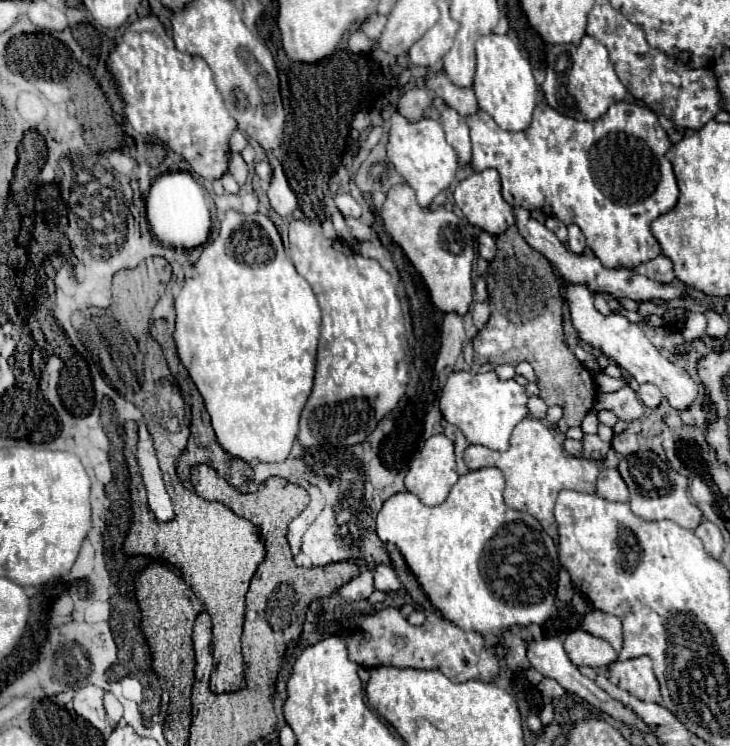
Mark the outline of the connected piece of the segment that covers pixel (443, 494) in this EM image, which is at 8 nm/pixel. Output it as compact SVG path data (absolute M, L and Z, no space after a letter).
M437 434L437 436L431 436L423 444L419 454L413 458L411 468L405 476L405 488L407 488L407 492L415 494L425 506L439 506L451 492L457 478L459 478L459 474L457 474L457 466L455 466L453 442L445 434Z

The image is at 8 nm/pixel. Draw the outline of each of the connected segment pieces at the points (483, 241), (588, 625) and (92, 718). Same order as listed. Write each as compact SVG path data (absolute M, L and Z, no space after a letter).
M481 232L479 238L477 238L477 250L479 250L479 256L485 258L487 262L491 262L495 258L495 238L487 232Z
M591 610L585 620L583 620L583 630L599 636L607 642L611 642L611 646L619 652L621 650L621 620L613 614L605 614L601 610Z
M87 684L85 688L77 690L73 696L73 704L75 704L75 712L79 716L83 716L85 720L89 720L97 730L103 730L107 726L107 712L103 708L101 696L103 696L103 688Z

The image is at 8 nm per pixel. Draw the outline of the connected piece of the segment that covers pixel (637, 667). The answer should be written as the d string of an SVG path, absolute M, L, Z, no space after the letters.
M647 656L609 664L609 680L643 702L661 702L659 684Z

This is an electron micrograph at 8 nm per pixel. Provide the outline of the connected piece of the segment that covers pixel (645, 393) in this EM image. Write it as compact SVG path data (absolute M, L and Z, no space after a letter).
M641 384L639 390L637 390L637 394L639 394L639 398L643 400L643 404L647 408L657 408L659 406L659 402L655 398L655 386L653 384Z

